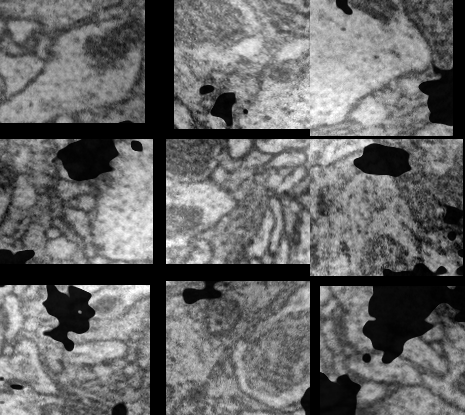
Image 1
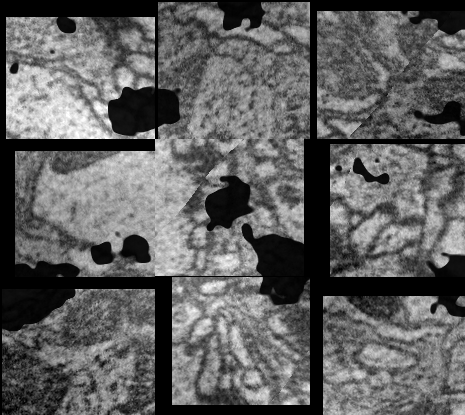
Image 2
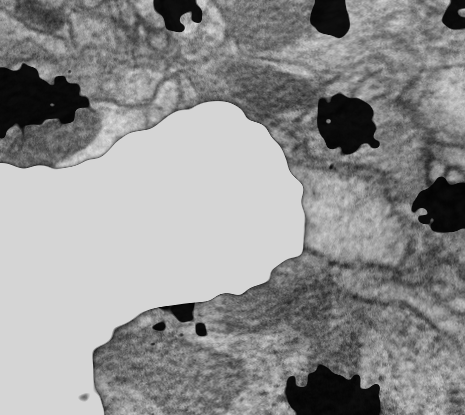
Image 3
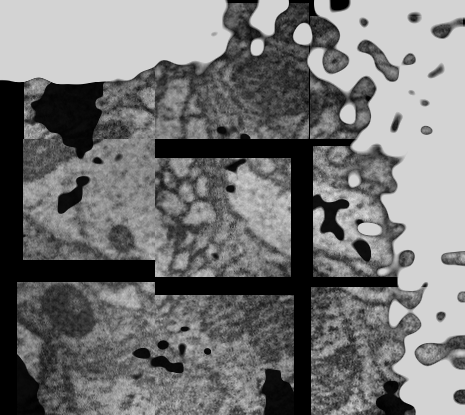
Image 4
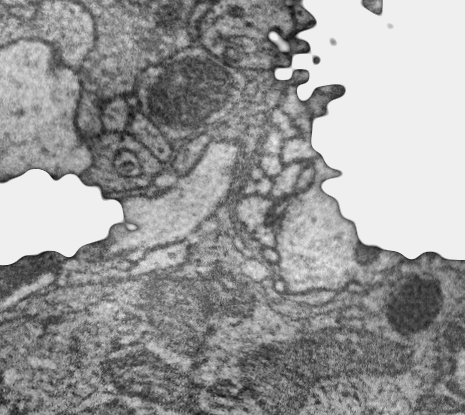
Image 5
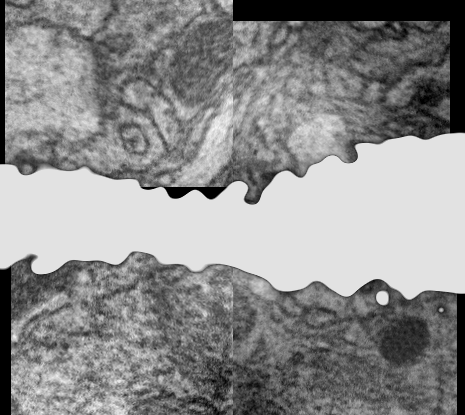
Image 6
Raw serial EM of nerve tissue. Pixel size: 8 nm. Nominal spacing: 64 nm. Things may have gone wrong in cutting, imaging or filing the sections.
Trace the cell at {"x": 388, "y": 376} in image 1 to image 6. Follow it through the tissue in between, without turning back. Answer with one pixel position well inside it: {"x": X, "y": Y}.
{"x": 137, "y": 95}

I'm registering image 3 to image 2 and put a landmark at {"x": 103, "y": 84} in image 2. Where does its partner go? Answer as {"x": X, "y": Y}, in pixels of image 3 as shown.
{"x": 414, "y": 180}

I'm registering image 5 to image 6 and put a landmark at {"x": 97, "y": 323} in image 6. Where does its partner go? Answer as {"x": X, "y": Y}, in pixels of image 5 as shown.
{"x": 89, "y": 303}

